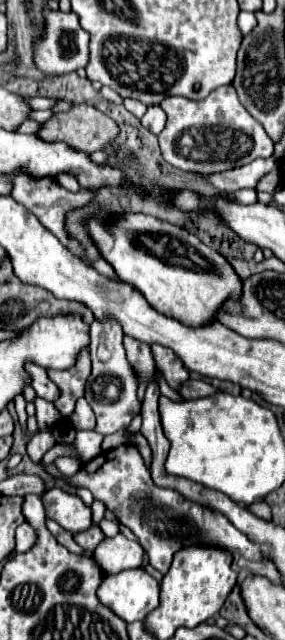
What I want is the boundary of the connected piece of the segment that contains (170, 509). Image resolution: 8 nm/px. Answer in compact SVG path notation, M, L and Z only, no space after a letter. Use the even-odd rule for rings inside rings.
M120 446L102 452L90 462L84 462L80 472L68 480L72 486L86 486L94 494L94 498L104 502L104 506L114 512L118 522L136 534L138 542L150 556L150 564L162 574L168 572L174 552L194 542L220 544L230 550L234 556L236 572L240 574L250 574L248 568L244 570L238 566L238 560L242 556L250 556L252 560L260 556L260 548L250 544L250 540L242 532L238 532L222 514L212 512L200 504L192 504L174 490L158 488L150 478L150 470L144 464L144 458L134 446Z

